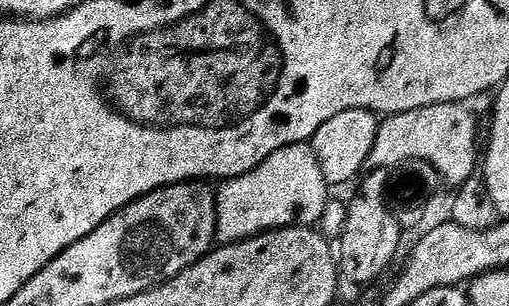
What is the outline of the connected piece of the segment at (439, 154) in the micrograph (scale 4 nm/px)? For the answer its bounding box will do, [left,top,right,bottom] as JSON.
[366,103,476,187]

